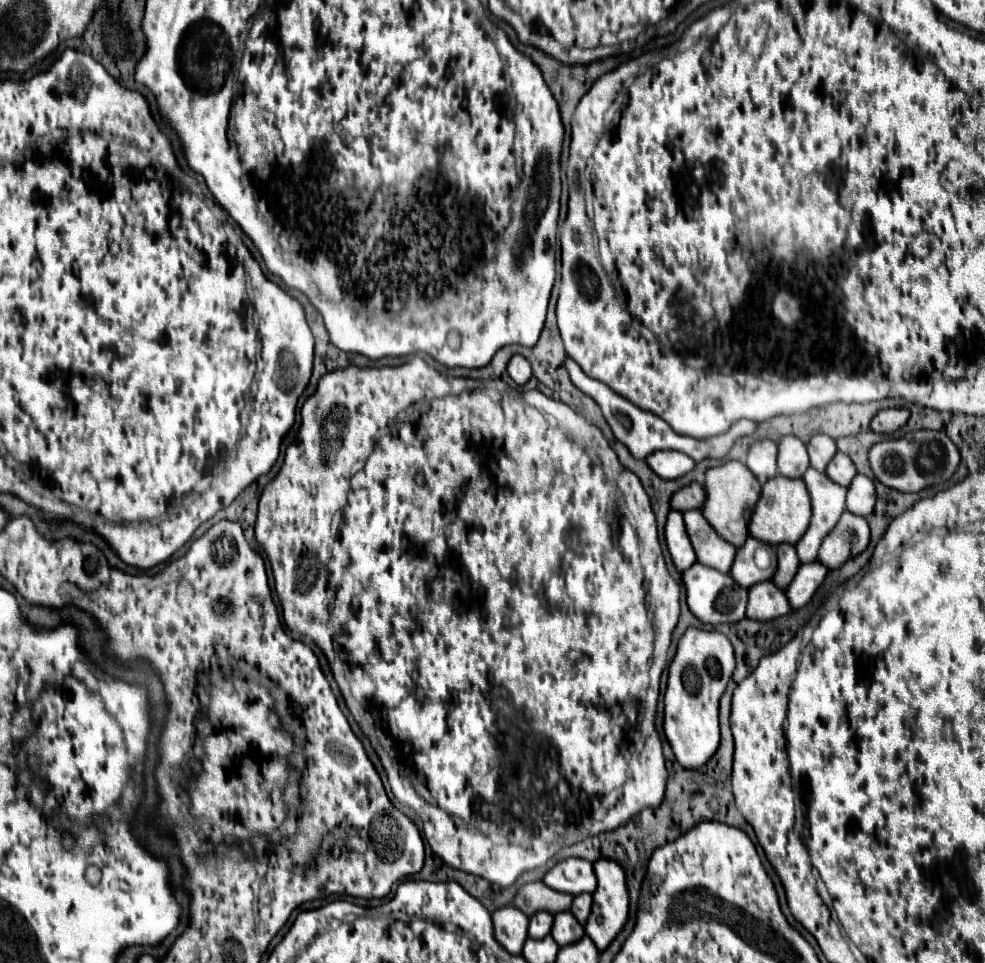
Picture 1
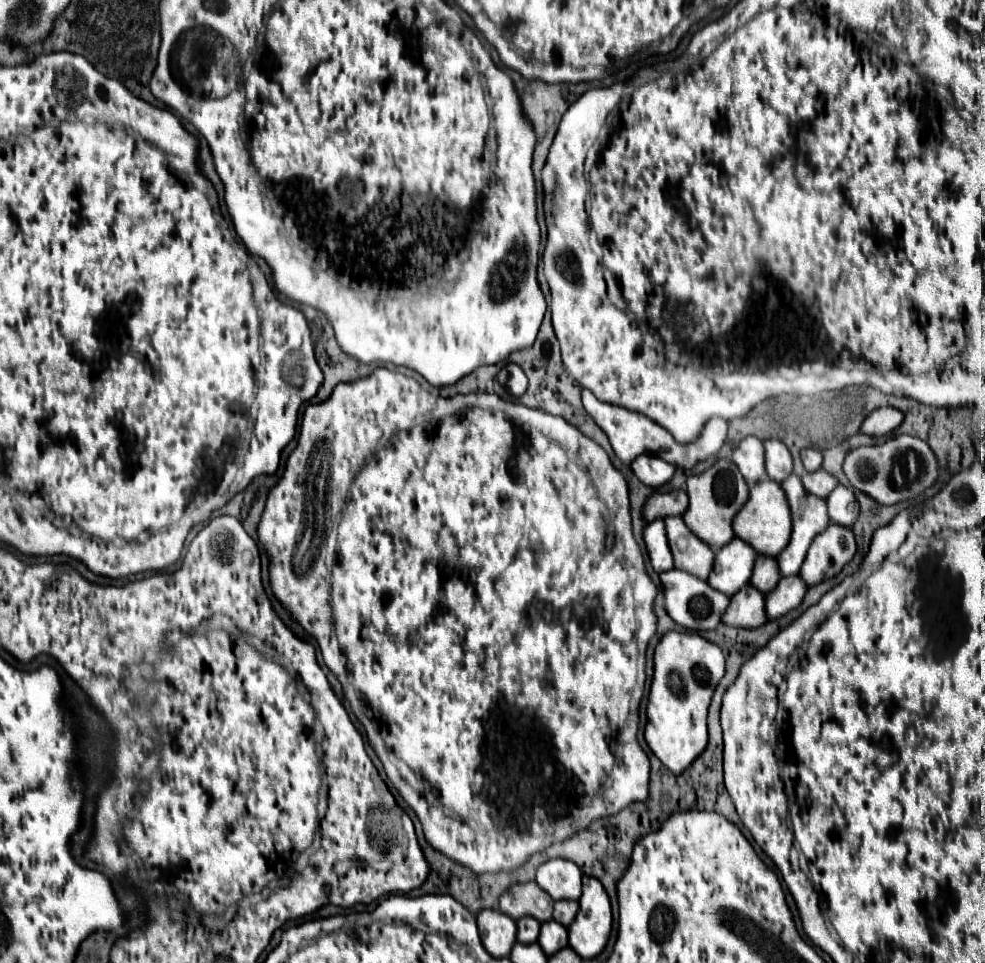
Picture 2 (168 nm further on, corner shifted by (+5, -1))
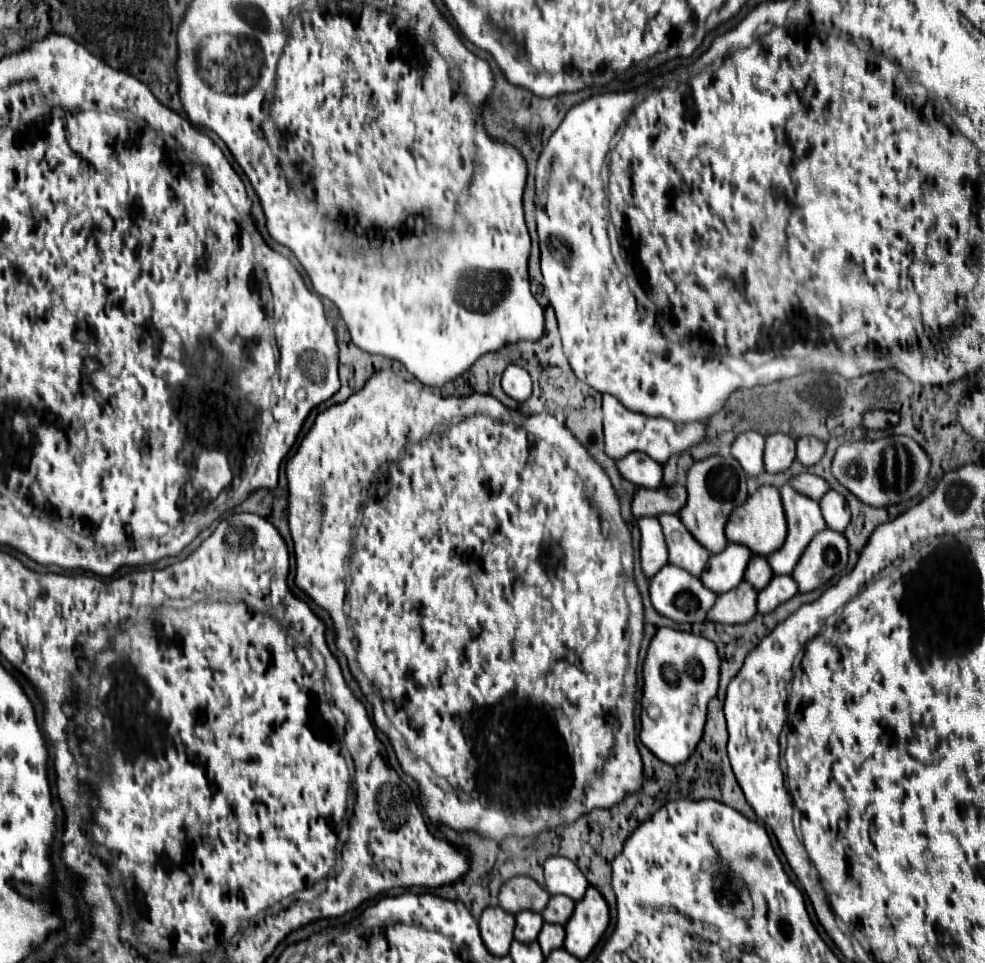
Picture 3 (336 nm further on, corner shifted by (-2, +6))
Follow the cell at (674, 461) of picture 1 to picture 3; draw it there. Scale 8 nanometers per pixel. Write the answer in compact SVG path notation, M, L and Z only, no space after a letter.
M630 452L626 458L616 460L620 474L636 486L642 488L660 488L662 486L662 470L660 462L654 462L648 454Z

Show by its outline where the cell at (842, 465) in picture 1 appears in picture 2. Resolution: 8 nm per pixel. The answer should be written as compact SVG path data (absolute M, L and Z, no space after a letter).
M819 469L815 473L805 473L801 477L801 481L803 481L805 491L819 499L825 499L837 487L837 479L831 477L829 473L823 473L823 469Z

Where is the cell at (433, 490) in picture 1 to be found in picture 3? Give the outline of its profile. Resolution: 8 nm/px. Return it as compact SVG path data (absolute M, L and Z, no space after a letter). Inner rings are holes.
M376 370L362 390L316 416L316 422L302 440L298 452L286 464L288 526L296 550L294 582L330 614L336 630L336 646L346 656L352 676L362 690L364 672L370 682L368 698L372 700L378 696L382 702L378 704L380 710L374 714L374 722L388 736L403 772L418 783L422 806L432 824L448 826L456 832L476 832L484 838L494 838L496 842L502 842L506 836L536 838L540 832L548 830L550 824L568 826L574 818L588 814L592 808L612 808L628 794L638 792L644 782L644 766L634 730L634 696L640 642L644 636L644 606L634 580L632 534L620 516L620 500L616 490L612 490L606 470L590 458L586 446L582 446L572 434L562 442L562 450L552 444L554 440L546 440L546 418L551 415L522 416L504 406L498 398L484 394L448 398L454 400L444 400L426 386L408 382L392 370ZM474 412L492 418L464 418ZM494 418L502 422L494 422ZM504 422L514 422L518 426L506 426ZM522 426L526 430L522 430ZM526 432L530 438L526 438ZM326 520L330 520L328 536ZM614 544L618 546L618 556ZM464 738L468 738L470 744L464 744ZM508 758L520 758L520 782L518 770ZM480 770L484 770L484 776L478 776Z

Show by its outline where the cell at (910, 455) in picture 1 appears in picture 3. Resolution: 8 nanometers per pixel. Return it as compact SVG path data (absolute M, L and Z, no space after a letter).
M886 436L874 442L846 442L836 450L832 474L852 494L862 498L862 502L870 506L890 506L914 498L926 486L930 474L930 456L910 436Z

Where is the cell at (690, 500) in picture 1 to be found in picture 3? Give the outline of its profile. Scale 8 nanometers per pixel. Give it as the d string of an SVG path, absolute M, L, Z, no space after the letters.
M682 484L660 486L656 490L638 488L632 502L632 514L634 518L660 516L664 512L678 514L686 504L686 498L688 498L688 492L686 492L686 486Z

